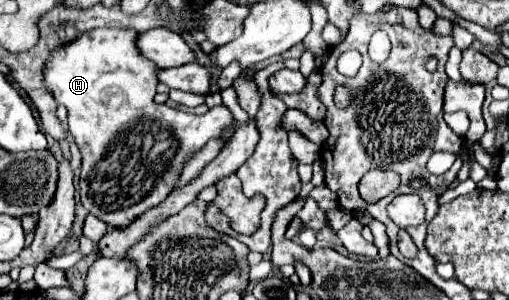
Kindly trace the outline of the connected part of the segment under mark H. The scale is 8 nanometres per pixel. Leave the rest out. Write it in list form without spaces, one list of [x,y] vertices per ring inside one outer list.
[[[97,28],[83,34],[77,42],[55,50],[45,68],[45,84],[57,102],[67,106],[69,132],[81,150],[81,204],[111,228],[127,228],[137,216],[159,206],[171,194],[173,182],[177,182],[177,174],[181,174],[181,166],[185,166],[189,154],[193,154],[197,146],[205,146],[213,134],[221,134],[229,122],[235,122],[233,114],[225,106],[217,106],[203,116],[195,116],[167,108],[165,104],[155,104],[153,96],[159,84],[159,68],[139,52],[137,38],[139,32],[135,28]]]

